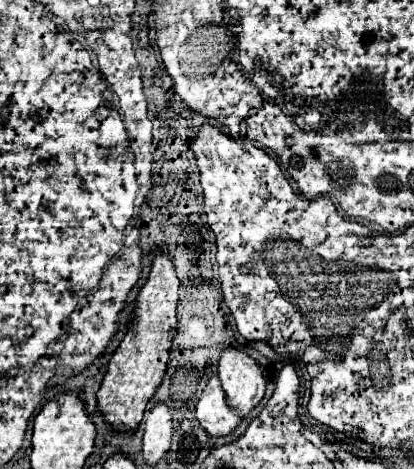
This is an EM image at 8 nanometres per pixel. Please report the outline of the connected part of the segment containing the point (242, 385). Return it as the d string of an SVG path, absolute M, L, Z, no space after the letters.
M237 347L221 351L219 379L233 409L245 417L265 395L265 379L259 363Z

